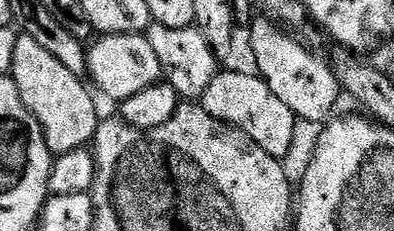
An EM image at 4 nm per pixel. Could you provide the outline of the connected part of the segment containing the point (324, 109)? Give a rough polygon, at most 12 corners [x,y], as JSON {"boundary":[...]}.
{"boundary":[[254,18],[259,77],[298,120],[324,122],[341,96],[335,72],[293,37]]}

